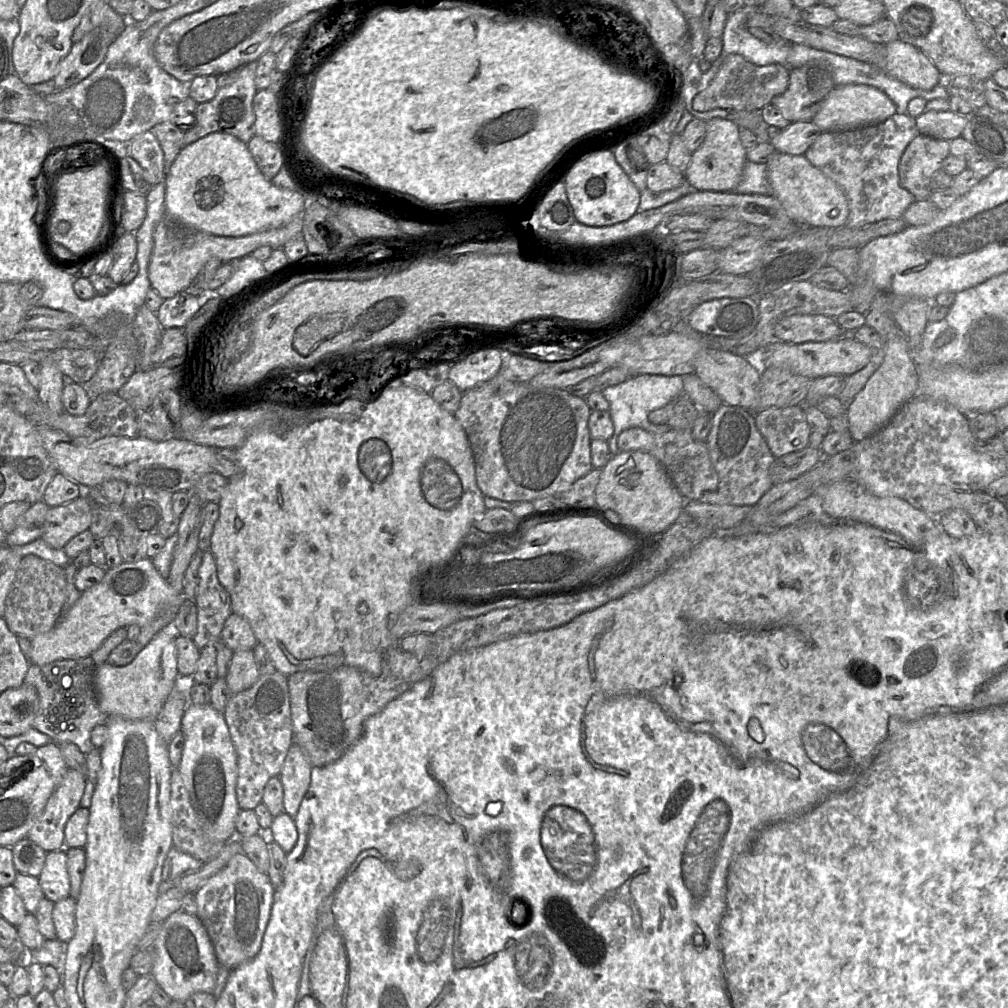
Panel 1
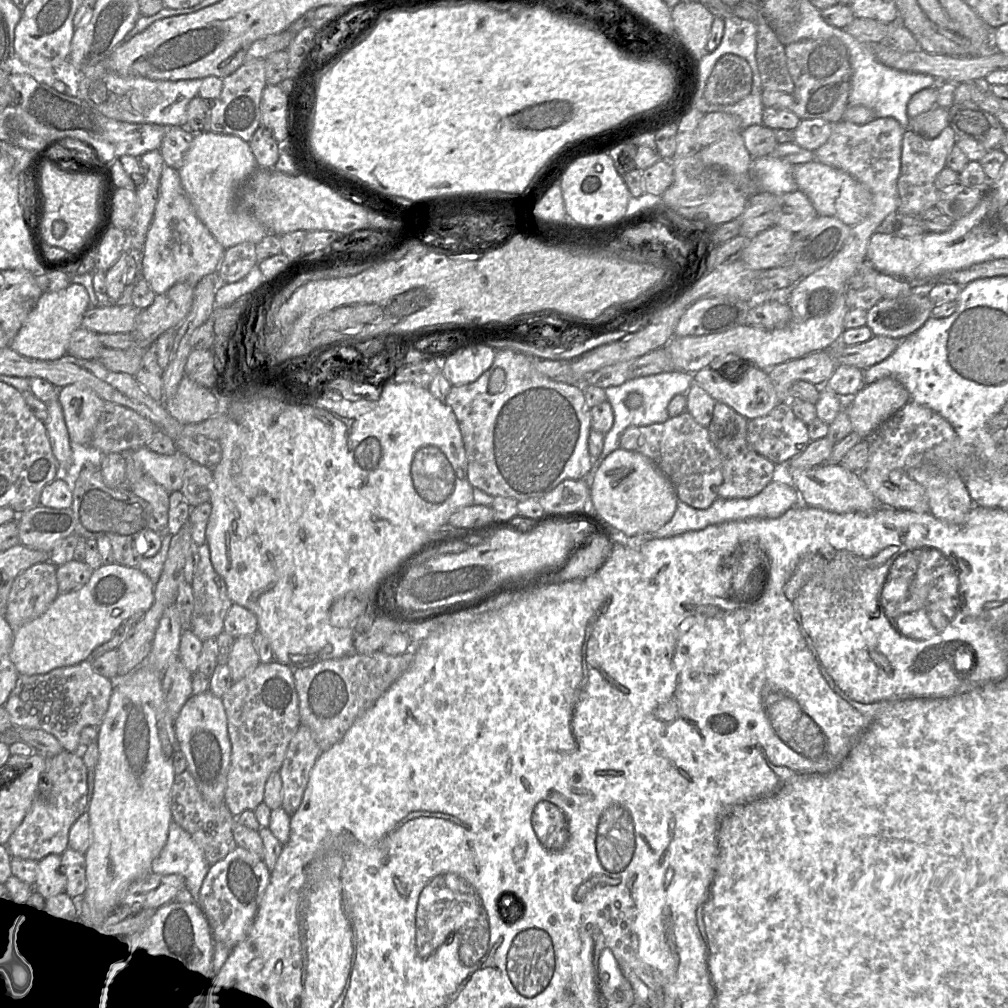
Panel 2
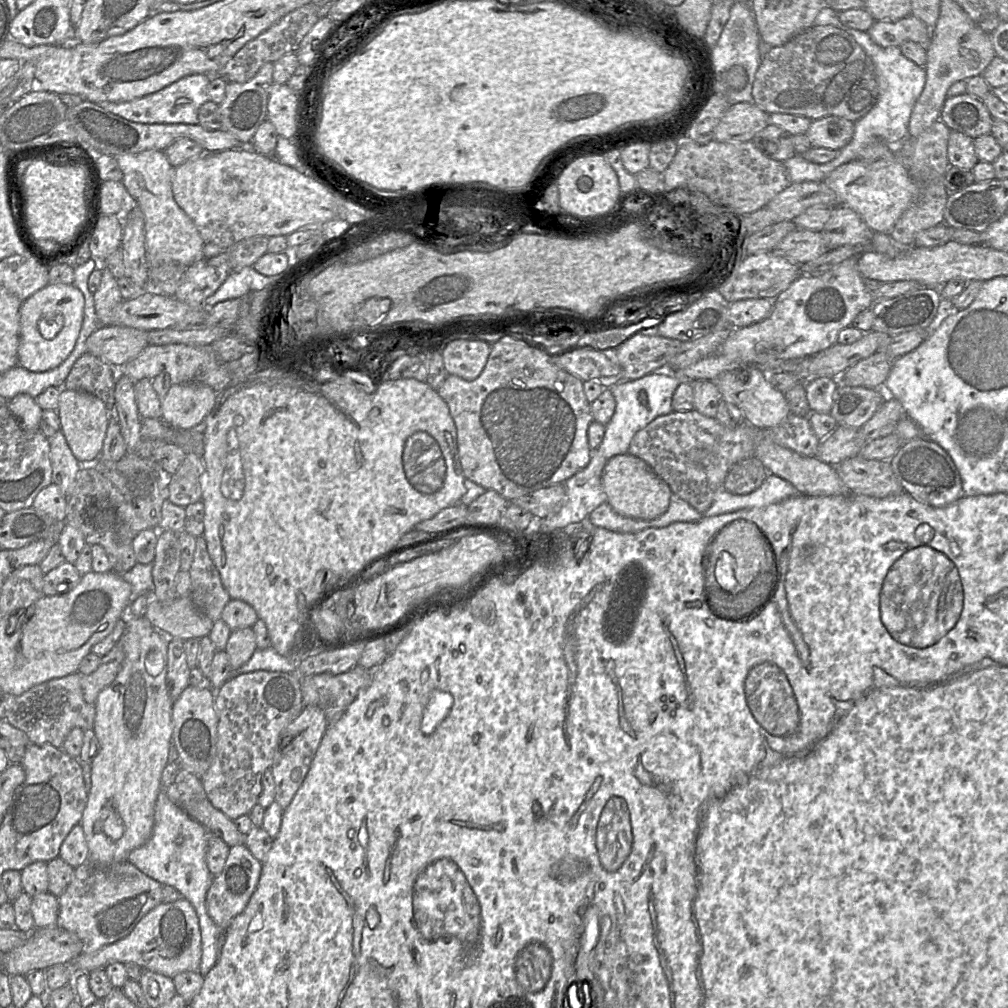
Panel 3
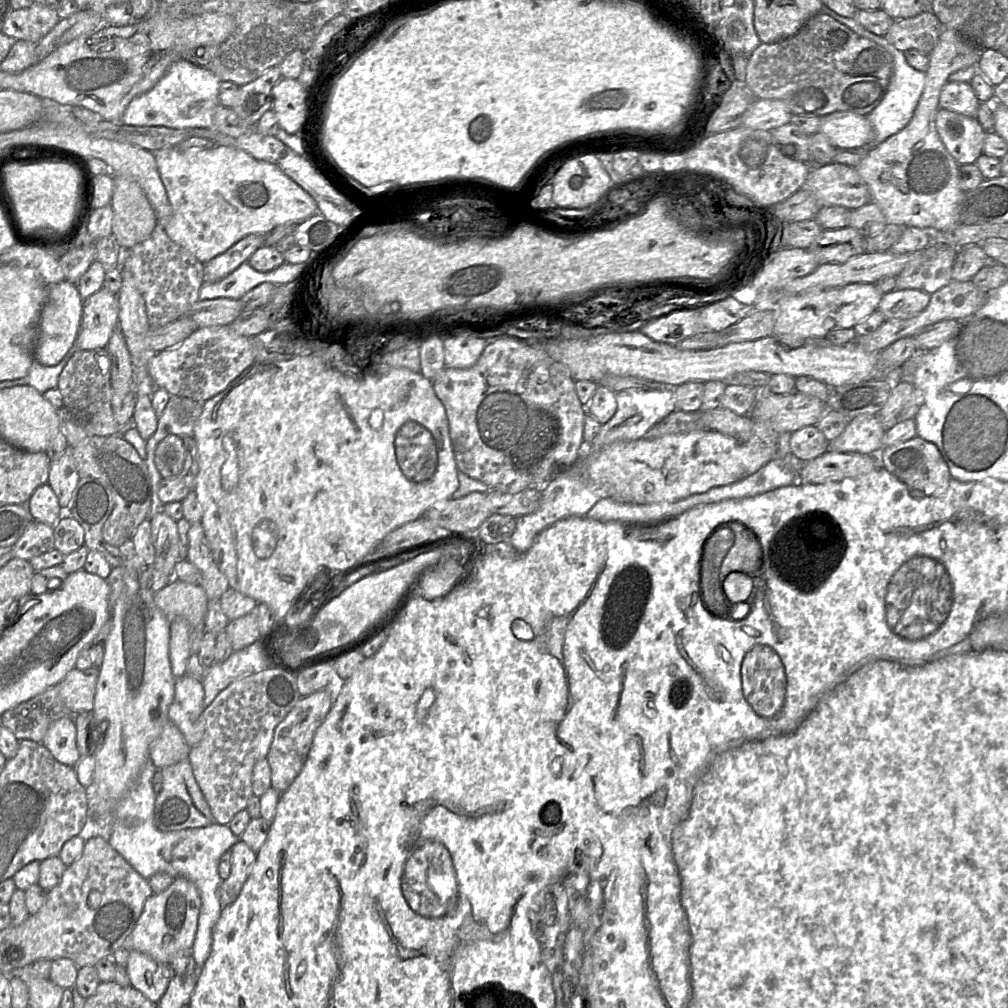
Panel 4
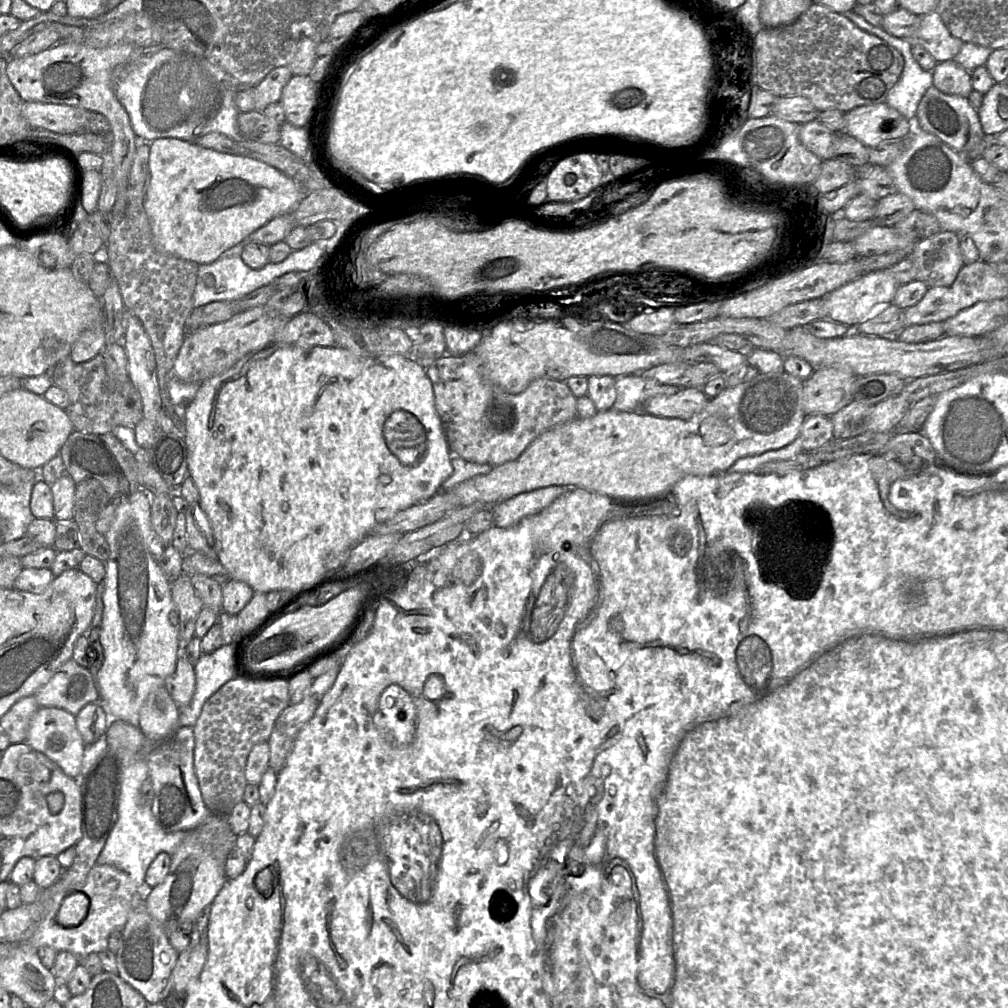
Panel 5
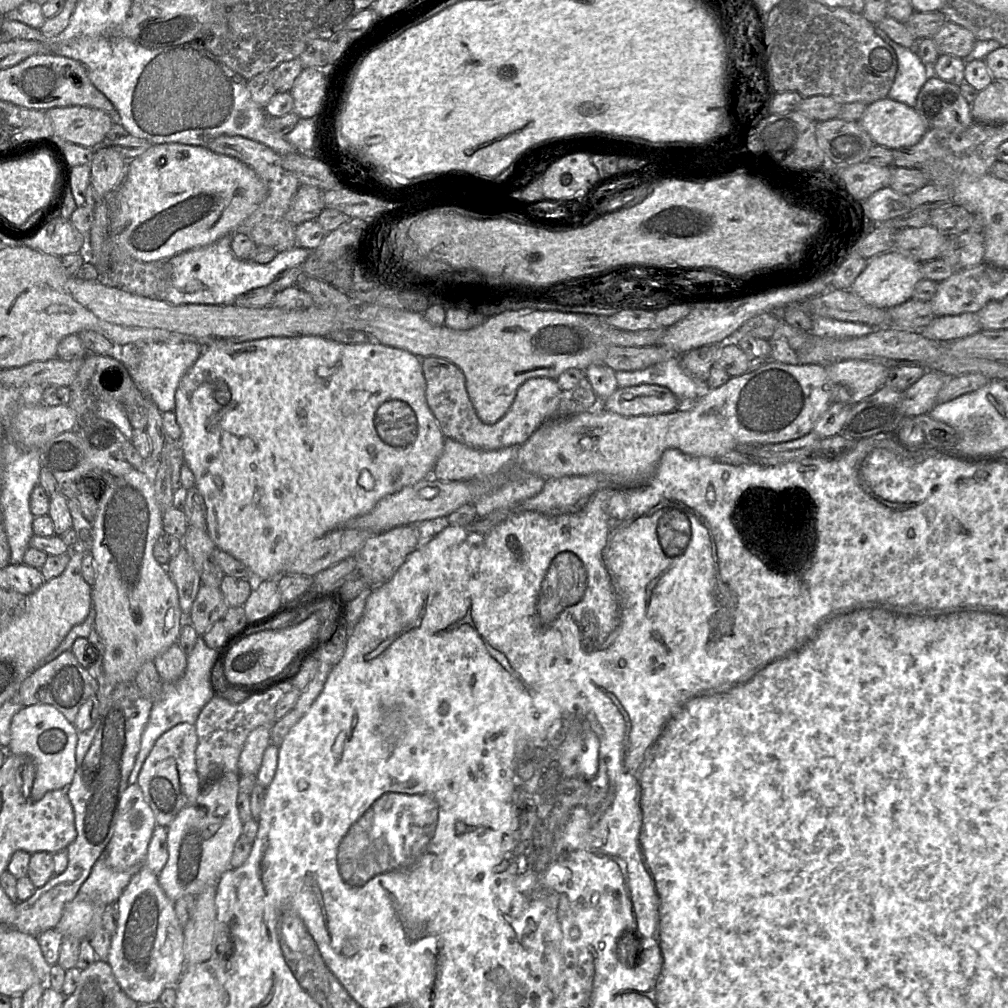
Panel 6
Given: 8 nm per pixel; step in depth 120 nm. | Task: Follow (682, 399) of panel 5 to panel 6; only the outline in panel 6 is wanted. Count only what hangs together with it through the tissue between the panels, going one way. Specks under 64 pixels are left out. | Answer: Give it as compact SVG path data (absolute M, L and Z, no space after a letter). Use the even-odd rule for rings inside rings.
M652 384L618 387L602 401L605 410L627 417L666 414L679 405L679 399L668 388Z

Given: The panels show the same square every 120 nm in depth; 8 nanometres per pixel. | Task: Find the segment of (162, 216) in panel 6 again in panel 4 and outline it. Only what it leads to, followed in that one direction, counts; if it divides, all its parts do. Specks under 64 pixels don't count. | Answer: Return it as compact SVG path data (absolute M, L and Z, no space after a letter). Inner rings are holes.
M217 145L212 149L179 150L177 147L163 148L154 152L160 178L165 187L169 202L172 206L172 216L163 227L167 236L177 244L191 252L201 263L205 264L217 255L225 252L237 241L250 234L267 234L273 228L286 222L302 222L318 212L315 199L294 180L288 177L277 165L258 160L246 151L231 146Z

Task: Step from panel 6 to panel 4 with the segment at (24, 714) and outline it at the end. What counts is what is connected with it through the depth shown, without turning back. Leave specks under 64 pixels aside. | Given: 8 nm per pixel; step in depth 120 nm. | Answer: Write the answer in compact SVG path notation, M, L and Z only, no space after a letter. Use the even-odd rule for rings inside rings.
M73 717L54 721L41 743L62 764L75 767L81 759L76 745L76 725Z

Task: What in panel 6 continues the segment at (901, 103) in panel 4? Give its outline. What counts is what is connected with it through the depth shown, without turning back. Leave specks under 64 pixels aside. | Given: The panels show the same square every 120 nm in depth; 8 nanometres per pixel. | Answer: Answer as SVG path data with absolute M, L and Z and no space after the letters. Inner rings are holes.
M877 26L878 34L895 50L898 70L888 96L910 107L915 107L918 94L931 76L931 66L924 64L915 49L892 43L891 38Z

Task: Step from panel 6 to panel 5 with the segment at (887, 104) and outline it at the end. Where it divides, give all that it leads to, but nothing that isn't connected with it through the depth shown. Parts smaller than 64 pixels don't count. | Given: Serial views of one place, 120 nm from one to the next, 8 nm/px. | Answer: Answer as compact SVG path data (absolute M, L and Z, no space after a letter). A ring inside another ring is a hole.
M885 102L860 106L845 113L844 132L867 147L903 139L916 125Z

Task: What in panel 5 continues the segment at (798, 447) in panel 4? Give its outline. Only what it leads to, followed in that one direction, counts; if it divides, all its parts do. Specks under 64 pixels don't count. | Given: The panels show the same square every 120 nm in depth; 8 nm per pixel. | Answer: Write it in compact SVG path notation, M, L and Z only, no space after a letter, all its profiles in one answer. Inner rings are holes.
M821 414L807 415L795 440L799 440L802 451L812 451L833 438L831 417Z

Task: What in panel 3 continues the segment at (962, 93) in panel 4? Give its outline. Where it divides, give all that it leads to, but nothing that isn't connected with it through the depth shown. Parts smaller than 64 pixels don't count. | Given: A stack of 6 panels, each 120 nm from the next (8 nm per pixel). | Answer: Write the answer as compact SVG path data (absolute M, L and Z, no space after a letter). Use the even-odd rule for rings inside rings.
M967 93L946 98L941 121L971 138L991 134L993 117L982 100Z

